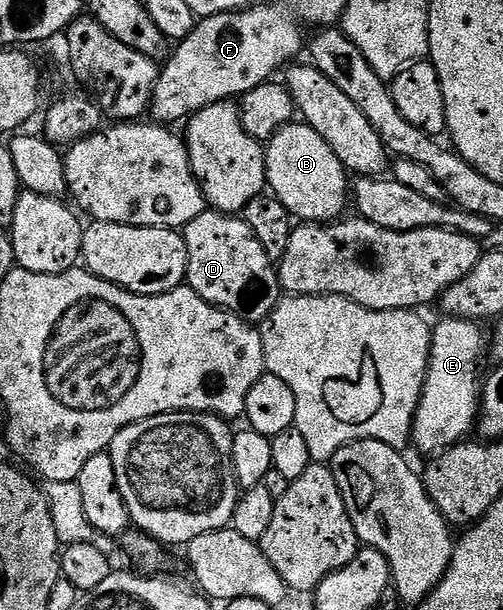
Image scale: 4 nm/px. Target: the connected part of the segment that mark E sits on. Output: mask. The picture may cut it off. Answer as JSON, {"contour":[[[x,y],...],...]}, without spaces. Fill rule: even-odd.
{"contour":[[[441,318],[440,324],[432,327],[432,348],[428,358],[428,372],[424,378],[424,392],[420,394],[420,404],[416,406],[416,416],[412,422],[411,446],[417,447],[427,457],[435,457],[467,440],[478,423],[482,398],[482,375],[480,362],[486,359],[486,331],[479,322],[470,319]]]}

